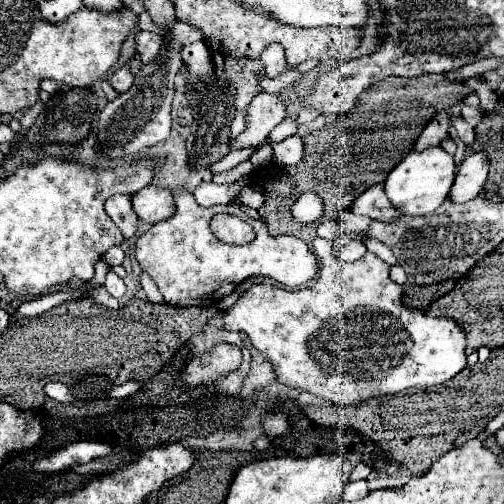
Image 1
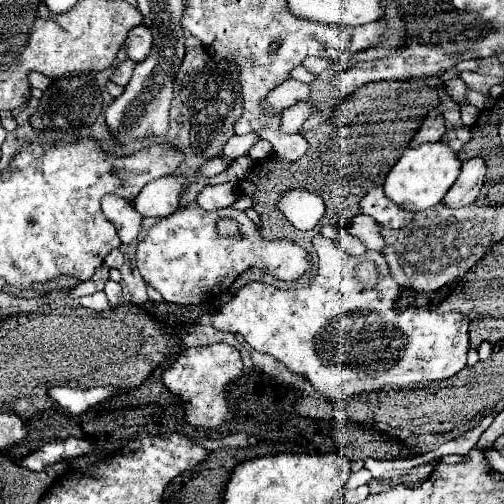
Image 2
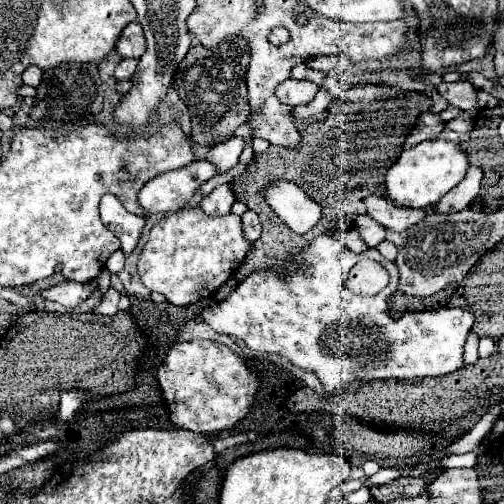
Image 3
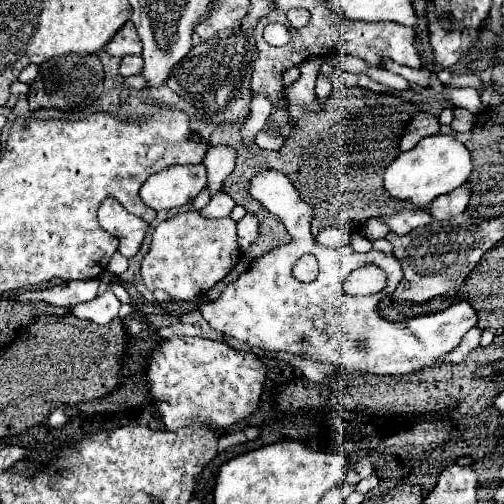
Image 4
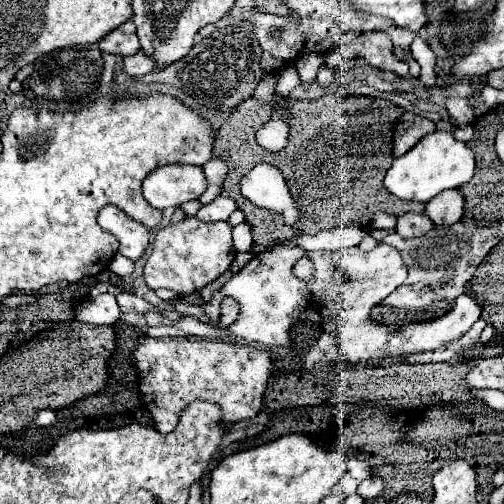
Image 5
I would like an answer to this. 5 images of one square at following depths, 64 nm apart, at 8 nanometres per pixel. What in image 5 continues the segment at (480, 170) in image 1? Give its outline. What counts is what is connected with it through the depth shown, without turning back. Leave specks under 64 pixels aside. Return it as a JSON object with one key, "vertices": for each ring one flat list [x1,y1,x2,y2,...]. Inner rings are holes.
{"vertices":[[458,190,442,192,440,196,432,198,432,202,426,204,426,216,436,226,450,226,450,224,460,222,462,206,464,206,464,198]]}

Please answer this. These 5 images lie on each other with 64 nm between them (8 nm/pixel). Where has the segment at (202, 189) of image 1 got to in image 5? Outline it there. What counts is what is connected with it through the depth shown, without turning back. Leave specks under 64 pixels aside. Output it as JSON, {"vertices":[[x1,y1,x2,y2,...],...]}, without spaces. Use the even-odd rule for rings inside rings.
{"vertices":[[218,196,216,200,212,200,210,204,202,206,196,214,196,218,200,222,220,222,220,220,228,220,228,216,236,210,236,202,232,198,226,196]]}

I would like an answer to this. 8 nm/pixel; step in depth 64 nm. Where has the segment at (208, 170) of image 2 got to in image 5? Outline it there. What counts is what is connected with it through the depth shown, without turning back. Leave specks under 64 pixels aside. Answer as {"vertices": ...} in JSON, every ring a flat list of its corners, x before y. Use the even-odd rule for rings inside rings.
{"vertices":[[170,164,160,166,144,180,144,198,154,208,182,206,188,200,196,200,206,190,206,176,200,166]]}

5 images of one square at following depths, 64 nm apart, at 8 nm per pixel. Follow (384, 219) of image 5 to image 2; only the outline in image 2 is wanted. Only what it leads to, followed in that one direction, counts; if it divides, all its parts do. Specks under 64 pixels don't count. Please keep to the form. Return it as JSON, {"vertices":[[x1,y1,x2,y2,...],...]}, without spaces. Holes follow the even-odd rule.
{"vertices":[[364,214,354,216,350,220,348,232,352,236,360,238,368,250,382,250,384,248,384,238,380,236,380,226,370,216,364,216]]}

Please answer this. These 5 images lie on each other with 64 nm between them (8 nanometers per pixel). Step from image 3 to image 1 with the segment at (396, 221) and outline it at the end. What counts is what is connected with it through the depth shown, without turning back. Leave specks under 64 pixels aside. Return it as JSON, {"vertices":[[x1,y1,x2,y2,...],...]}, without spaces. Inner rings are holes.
{"vertices":[[376,184,368,188,364,194,360,194,358,200,352,204,352,212,380,222,396,222,402,216,386,198,384,184]]}

